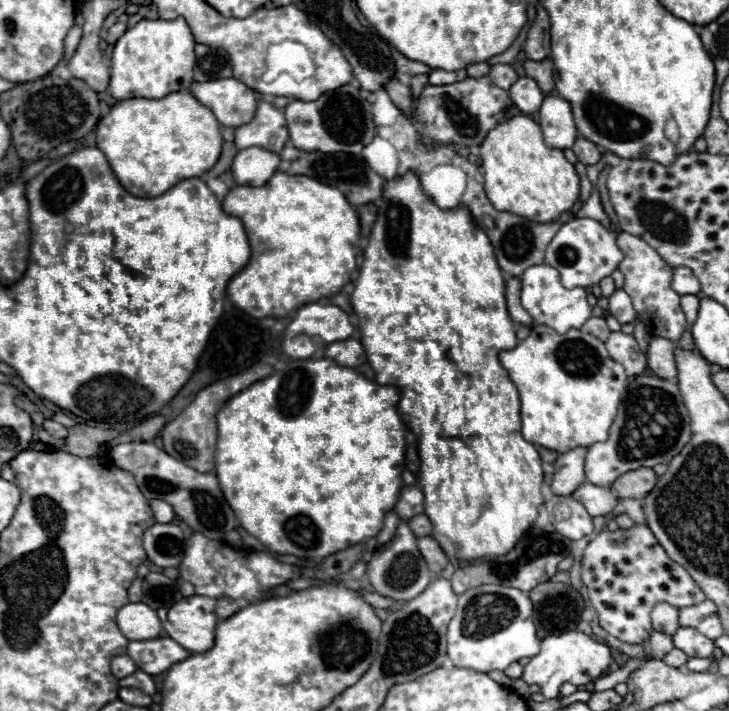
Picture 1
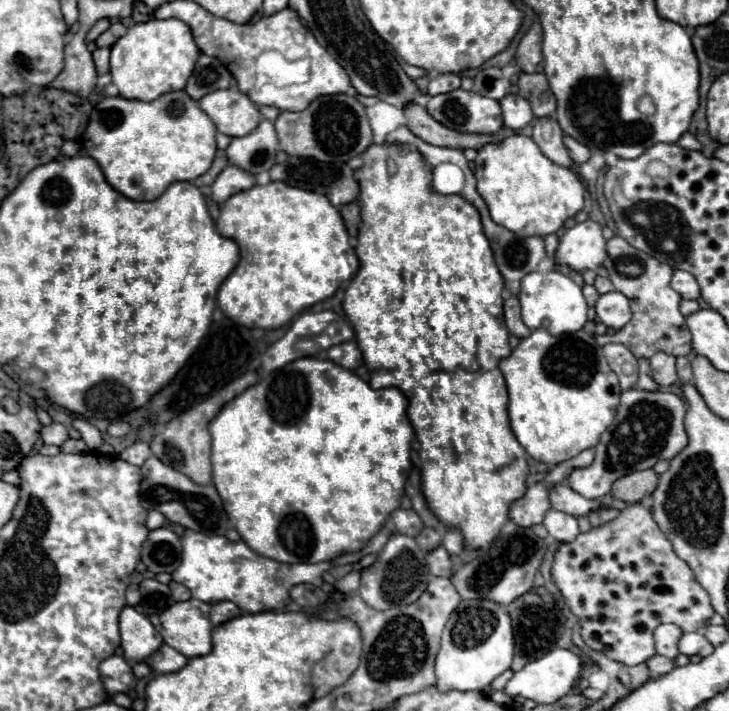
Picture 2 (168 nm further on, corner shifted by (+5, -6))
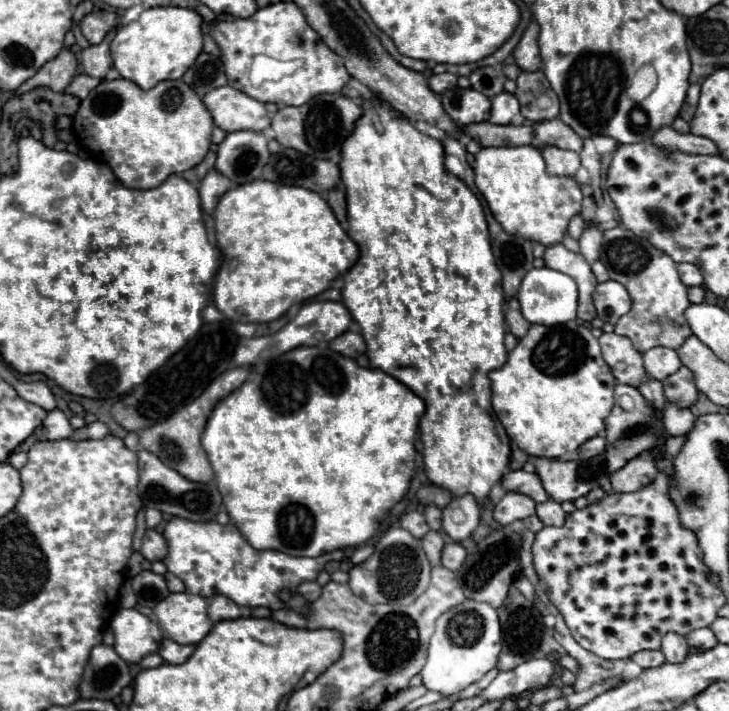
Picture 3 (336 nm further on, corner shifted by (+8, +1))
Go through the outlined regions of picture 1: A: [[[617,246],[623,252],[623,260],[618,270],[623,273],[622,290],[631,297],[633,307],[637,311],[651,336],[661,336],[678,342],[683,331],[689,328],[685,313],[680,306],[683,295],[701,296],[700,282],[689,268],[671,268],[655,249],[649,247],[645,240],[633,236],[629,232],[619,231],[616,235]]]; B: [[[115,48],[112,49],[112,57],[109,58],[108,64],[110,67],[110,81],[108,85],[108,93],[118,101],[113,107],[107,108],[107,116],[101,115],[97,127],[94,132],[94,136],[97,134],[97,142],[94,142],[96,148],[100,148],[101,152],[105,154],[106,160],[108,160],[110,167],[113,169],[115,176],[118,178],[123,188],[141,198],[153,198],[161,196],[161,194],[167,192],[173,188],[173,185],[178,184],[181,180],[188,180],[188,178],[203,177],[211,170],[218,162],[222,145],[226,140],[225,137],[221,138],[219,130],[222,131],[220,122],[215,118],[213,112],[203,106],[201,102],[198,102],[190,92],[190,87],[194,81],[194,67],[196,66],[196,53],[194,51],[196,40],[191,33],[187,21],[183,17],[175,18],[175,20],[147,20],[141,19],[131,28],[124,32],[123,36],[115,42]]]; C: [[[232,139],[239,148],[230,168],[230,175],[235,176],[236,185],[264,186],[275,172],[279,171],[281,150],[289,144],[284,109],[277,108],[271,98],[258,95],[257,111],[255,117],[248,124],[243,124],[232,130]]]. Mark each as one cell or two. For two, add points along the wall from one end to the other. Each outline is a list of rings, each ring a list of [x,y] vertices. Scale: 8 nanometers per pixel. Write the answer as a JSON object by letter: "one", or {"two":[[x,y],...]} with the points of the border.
{"A":{"two":[[674,269],[670,286],[680,296]]},"B":{"two":[[189,91],[172,91],[163,97],[157,98],[128,97],[118,101]]},"C":{"two":[[239,150],[256,145],[278,153]]}}

